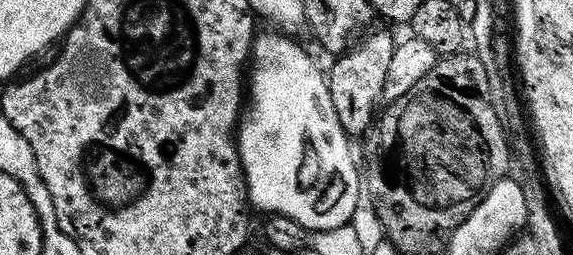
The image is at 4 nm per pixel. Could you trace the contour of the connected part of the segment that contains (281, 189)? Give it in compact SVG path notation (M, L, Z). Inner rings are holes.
M282 36L254 37L252 63L248 68L248 99L236 129L236 143L246 182L245 195L262 214L287 216L311 233L351 223L360 173L350 153L351 141L333 109L323 69L318 69L308 53Z

